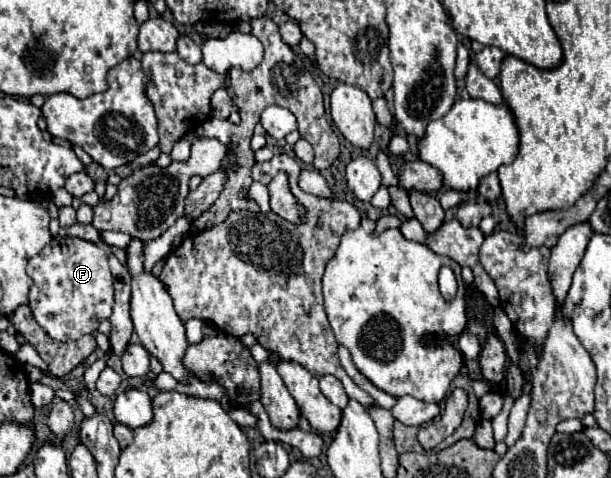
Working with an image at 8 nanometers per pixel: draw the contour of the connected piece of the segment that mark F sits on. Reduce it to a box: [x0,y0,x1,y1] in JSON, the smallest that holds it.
[28,237,114,341]

